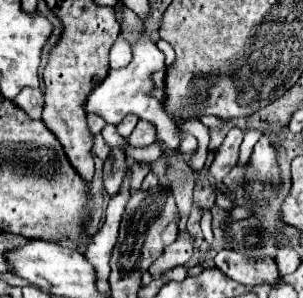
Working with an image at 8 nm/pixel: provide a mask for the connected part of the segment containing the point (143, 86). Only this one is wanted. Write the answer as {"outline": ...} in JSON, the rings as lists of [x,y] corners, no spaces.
{"outline":[[[144,35],[140,37],[140,45],[138,45],[138,41],[132,45],[132,53],[134,53],[134,59],[132,59],[132,63],[128,67],[118,69],[118,71],[110,71],[106,75],[106,79],[102,83],[98,83],[96,89],[86,97],[84,111],[100,115],[110,125],[118,125],[128,113],[134,113],[140,119],[146,119],[156,127],[158,141],[162,141],[170,151],[178,151],[180,141],[182,141],[182,133],[180,133],[178,125],[162,109],[162,103],[148,95],[154,89],[152,81],[150,81],[150,75],[164,67],[164,55],[162,55],[160,49],[152,49],[152,39],[144,37]]]}

